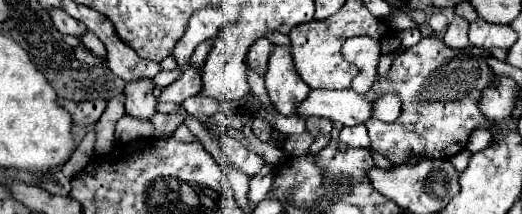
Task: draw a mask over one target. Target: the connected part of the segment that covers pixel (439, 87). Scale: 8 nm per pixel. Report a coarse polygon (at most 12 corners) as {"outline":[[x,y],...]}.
{"outline":[[427,36],[407,48],[371,102],[397,92],[395,122],[369,120],[371,148],[451,158],[495,82],[491,52]]}

